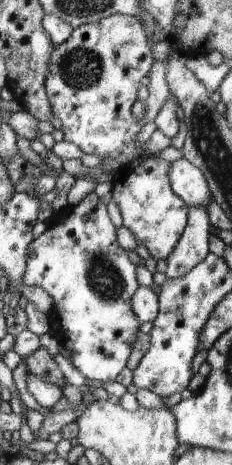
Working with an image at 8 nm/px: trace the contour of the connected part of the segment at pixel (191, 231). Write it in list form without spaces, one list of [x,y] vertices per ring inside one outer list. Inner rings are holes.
[[[187,207],[187,225],[174,247],[172,254],[166,259],[166,277],[180,278],[188,274],[209,255],[209,240],[212,225],[205,207]]]

